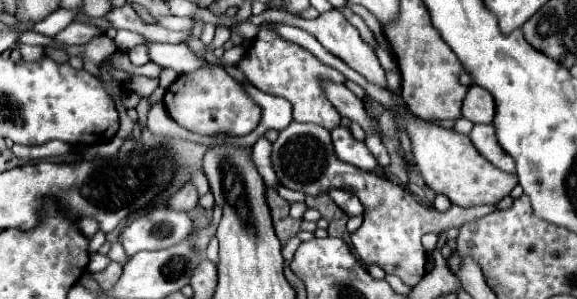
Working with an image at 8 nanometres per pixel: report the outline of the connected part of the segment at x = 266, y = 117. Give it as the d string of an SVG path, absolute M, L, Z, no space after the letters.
M247 86L245 92L253 100L257 100L257 106L261 108L261 122L251 134L247 134L247 136L243 136L239 140L233 140L233 144L253 148L253 144L257 142L259 136L263 136L267 130L283 130L283 128L287 128L293 118L291 118L291 104L285 98L265 94L261 90L257 90L255 86Z

